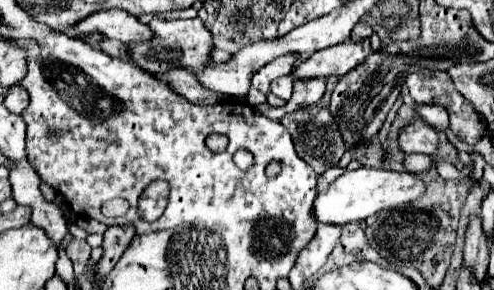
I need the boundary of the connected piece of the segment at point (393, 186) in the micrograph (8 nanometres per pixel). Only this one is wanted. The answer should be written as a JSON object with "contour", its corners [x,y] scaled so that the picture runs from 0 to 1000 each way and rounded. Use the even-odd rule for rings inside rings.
{"contour":[[[727,576],[719,590],[698,590],[662,652],[642,666],[642,679],[634,693],[630,748],[642,769],[666,769],[666,776],[698,776],[698,769],[719,769],[719,762],[727,769],[727,762],[739,762],[743,748],[751,748],[755,734],[828,700],[828,693],[852,679],[856,659],[860,659],[856,631],[832,597]]]}

